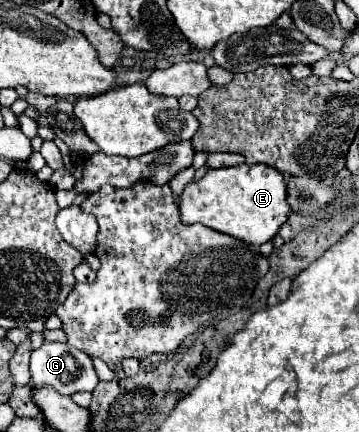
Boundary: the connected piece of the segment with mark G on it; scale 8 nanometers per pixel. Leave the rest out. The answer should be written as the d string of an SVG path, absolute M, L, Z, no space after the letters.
M43 343L39 349L31 353L31 377L35 387L51 387L59 395L75 395L79 391L93 391L99 383L97 373L93 369L93 361L83 351L75 351L65 343Z

